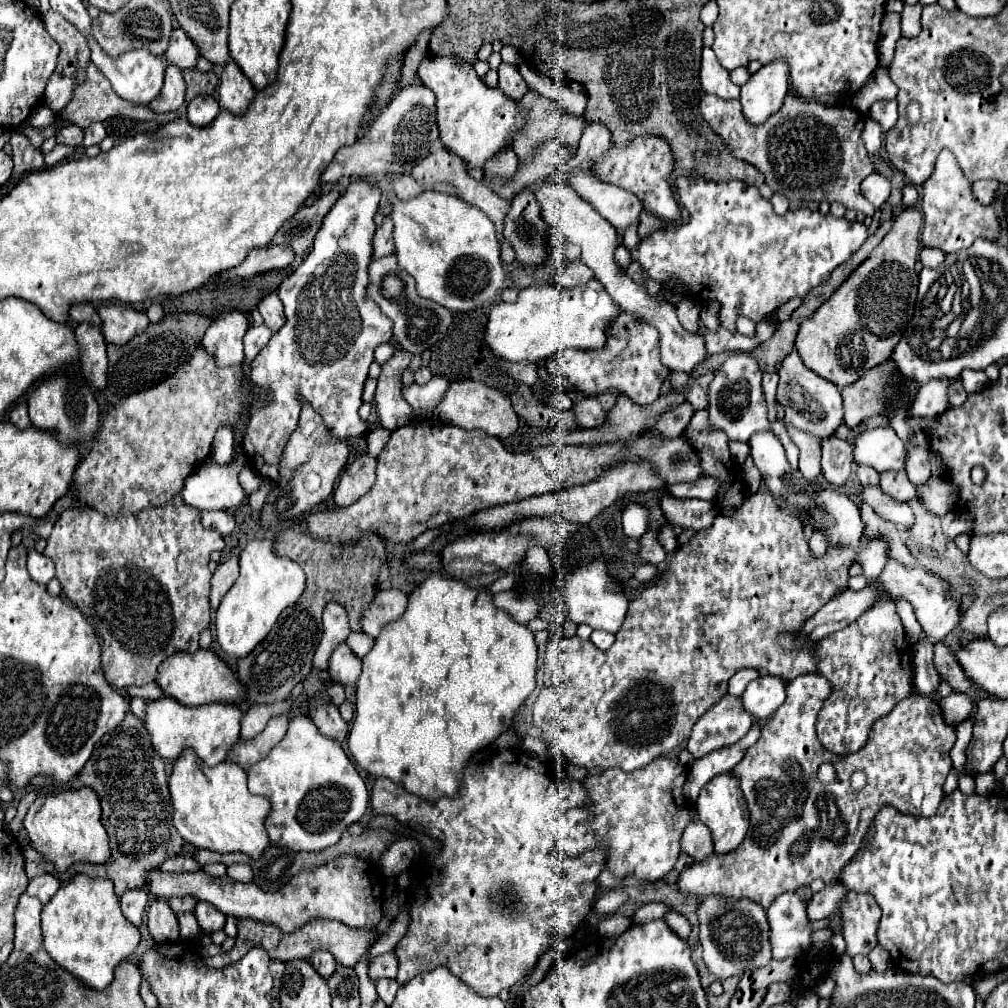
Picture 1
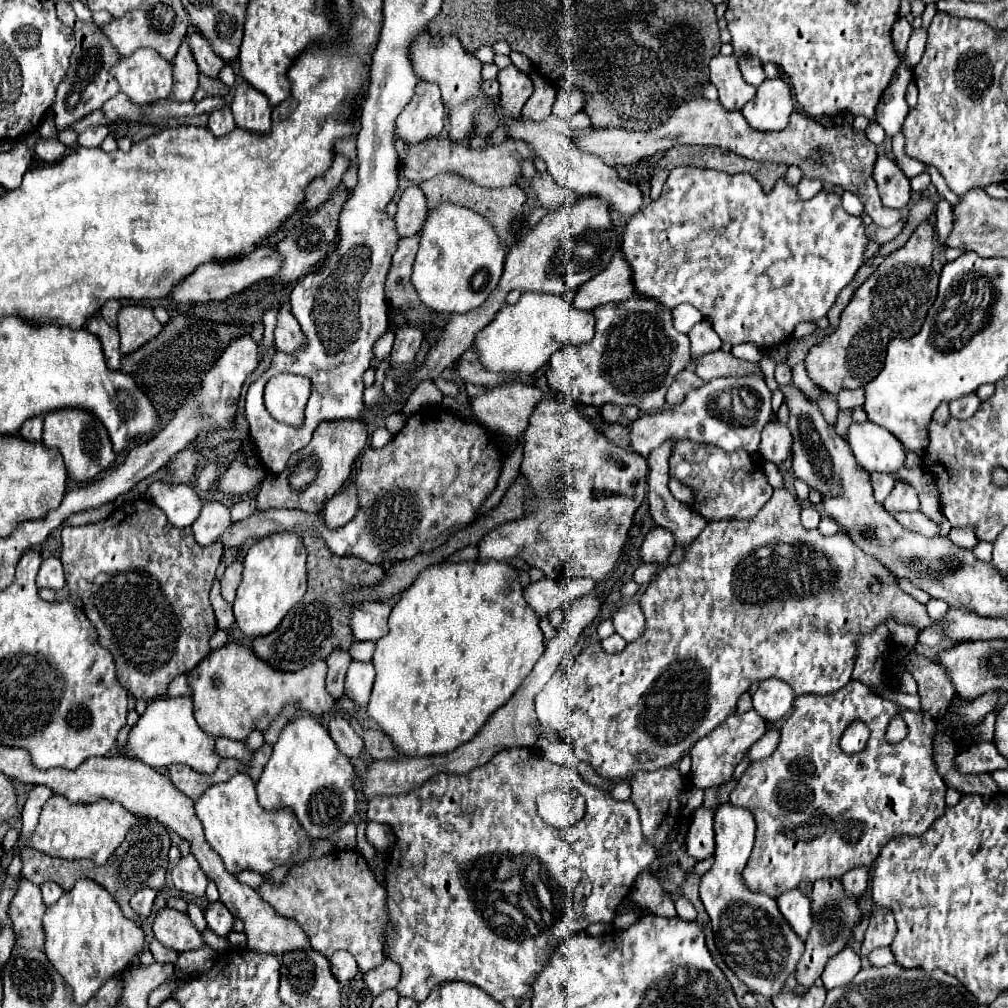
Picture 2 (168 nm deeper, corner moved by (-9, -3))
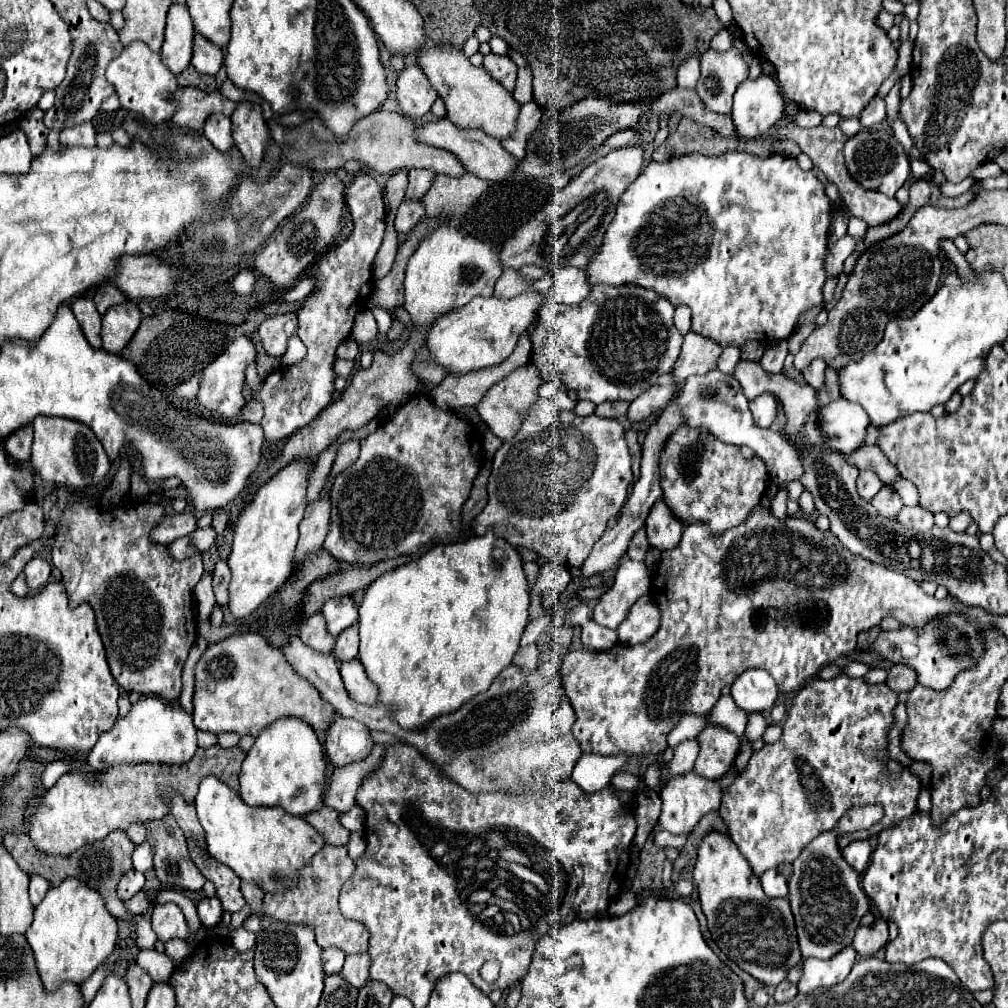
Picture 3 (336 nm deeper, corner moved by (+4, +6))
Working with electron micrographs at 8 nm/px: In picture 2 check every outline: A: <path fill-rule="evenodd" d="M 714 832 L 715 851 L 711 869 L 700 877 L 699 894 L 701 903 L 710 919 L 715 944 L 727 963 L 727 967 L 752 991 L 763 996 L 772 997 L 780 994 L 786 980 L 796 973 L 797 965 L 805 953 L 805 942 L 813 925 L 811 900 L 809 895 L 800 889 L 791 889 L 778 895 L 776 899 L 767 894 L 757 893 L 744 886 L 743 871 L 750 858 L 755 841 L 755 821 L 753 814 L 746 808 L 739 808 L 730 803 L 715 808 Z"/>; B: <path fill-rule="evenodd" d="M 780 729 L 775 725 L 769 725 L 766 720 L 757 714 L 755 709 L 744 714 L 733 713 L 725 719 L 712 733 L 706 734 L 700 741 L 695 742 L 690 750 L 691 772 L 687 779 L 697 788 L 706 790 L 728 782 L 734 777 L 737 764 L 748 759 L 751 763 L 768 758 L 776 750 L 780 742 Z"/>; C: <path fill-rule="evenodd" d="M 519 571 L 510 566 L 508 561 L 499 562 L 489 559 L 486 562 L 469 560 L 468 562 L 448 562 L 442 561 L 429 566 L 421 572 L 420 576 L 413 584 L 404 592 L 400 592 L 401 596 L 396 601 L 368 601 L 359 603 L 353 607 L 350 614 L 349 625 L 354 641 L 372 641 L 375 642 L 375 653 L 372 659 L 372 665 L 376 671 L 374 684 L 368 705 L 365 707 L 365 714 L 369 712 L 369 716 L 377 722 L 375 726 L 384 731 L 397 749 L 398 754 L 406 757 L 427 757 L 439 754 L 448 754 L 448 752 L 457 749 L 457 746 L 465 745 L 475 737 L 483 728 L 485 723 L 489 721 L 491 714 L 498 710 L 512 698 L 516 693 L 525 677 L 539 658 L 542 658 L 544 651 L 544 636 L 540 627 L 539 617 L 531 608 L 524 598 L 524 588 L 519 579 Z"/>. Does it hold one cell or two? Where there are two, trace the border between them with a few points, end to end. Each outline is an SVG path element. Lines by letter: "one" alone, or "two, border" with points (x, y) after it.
A: two, border (776, 899), (778, 909), (785, 920), (803, 941)
B: two, border (769, 725), (749, 748), (745, 754), (746, 758)
C: two, border (393, 601), (387, 618), (387, 631), (375, 642)

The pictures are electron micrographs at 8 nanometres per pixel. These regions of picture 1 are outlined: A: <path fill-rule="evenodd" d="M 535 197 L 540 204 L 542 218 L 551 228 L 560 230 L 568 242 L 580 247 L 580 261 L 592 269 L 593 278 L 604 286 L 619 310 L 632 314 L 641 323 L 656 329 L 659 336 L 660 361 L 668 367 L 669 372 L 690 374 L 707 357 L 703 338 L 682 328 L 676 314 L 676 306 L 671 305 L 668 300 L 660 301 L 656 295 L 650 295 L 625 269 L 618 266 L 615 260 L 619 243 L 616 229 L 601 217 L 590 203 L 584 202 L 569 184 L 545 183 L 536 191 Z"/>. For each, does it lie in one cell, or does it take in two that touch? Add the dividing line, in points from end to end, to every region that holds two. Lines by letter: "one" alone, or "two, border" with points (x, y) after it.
A: one

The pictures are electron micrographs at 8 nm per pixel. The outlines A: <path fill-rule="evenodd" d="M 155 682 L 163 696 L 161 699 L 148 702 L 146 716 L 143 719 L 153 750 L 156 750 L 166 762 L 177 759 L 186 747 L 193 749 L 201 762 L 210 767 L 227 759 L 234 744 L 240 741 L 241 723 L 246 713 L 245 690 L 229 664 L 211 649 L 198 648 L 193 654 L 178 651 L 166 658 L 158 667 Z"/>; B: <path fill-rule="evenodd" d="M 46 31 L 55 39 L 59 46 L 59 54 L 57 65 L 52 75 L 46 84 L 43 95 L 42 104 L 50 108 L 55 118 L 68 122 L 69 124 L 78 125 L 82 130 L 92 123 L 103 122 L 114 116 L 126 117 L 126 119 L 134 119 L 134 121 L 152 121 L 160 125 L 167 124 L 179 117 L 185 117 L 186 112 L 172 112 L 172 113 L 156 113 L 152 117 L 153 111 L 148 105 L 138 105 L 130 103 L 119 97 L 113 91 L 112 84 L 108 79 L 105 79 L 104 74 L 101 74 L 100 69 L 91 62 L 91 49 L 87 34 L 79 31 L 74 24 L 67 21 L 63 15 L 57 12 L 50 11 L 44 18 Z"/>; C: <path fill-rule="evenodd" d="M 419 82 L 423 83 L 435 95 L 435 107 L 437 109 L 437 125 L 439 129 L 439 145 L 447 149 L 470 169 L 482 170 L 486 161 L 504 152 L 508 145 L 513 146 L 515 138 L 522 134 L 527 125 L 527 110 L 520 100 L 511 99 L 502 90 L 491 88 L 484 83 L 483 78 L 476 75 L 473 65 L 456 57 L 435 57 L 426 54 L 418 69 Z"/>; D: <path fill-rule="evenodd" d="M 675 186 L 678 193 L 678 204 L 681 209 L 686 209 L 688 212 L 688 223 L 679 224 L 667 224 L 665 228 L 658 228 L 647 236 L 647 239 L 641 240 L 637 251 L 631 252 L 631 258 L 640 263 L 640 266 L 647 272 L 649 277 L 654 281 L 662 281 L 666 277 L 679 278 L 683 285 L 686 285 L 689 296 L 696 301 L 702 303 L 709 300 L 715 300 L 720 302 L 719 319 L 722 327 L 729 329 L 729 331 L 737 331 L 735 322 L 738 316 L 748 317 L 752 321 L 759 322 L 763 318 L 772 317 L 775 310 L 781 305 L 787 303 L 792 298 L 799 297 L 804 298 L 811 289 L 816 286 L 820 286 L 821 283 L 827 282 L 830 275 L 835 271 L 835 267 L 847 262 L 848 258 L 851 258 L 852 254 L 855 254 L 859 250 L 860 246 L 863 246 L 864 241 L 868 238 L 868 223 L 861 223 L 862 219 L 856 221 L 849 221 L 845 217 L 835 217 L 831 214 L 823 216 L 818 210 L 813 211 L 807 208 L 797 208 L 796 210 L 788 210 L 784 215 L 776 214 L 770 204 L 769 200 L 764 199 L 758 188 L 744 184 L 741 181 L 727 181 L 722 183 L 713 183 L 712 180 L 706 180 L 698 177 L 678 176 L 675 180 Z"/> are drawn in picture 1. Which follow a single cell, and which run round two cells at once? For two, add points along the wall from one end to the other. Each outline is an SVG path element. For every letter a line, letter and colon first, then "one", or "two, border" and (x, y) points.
A: two, border (163, 696), (169, 696), (189, 706), (215, 701), (236, 702), (243, 705)
B: two, border (90, 61), (84, 69), (83, 80), (74, 88), (69, 101), (54, 113)
C: one
D: one

